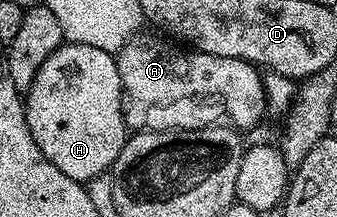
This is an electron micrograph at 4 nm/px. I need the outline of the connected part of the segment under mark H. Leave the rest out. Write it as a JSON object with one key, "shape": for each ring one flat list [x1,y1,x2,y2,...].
{"shape":[[61,44,36,72,23,102,38,151,62,175,87,183,111,170,126,140,124,88,113,54,98,47]]}

